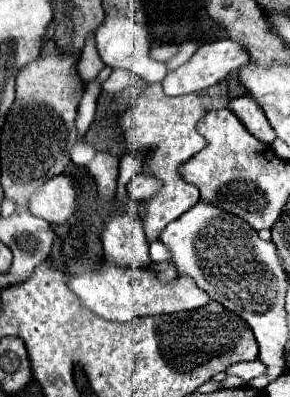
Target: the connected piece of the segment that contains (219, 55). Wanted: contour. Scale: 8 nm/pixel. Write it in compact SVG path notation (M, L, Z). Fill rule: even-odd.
M218 39L212 43L204 43L194 55L192 59L188 59L182 67L168 71L168 95L176 97L176 95L186 95L186 93L198 93L202 89L208 89L220 81L226 79L226 75L230 75L232 71L240 69L242 65L250 63L250 55L248 51L234 39Z

